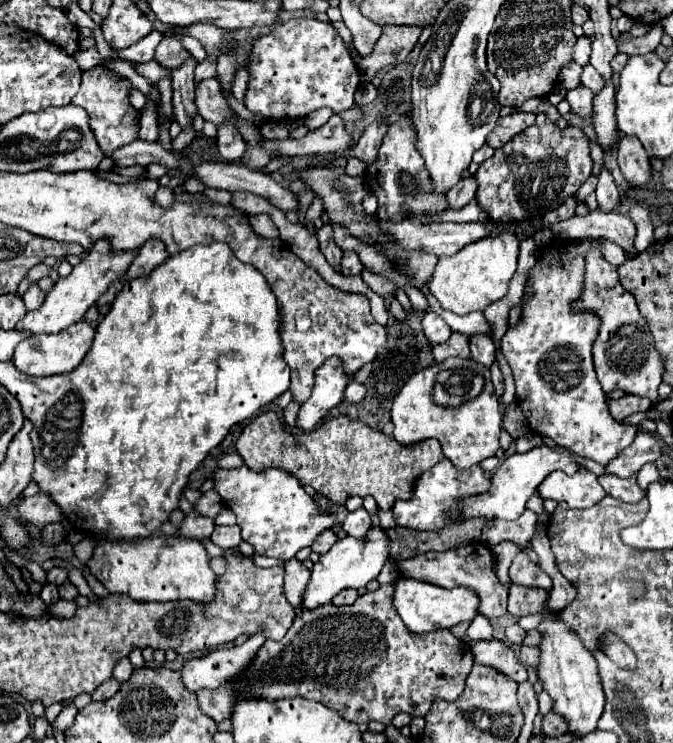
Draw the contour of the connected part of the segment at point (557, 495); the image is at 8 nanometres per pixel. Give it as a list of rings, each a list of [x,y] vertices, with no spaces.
[[[584,470],[576,472],[574,476],[552,472],[538,488],[538,494],[556,502],[568,502],[570,508],[590,508],[606,496],[606,490],[598,484],[596,474]]]

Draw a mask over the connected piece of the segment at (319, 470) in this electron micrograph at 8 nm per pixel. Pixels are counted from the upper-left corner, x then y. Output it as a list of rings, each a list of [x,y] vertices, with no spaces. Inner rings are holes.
[[[262,412],[260,416],[256,416],[242,430],[242,434],[236,442],[236,450],[244,458],[244,462],[250,470],[262,472],[266,468],[280,468],[280,470],[292,474],[294,478],[298,478],[298,482],[302,486],[312,486],[318,494],[326,496],[328,500],[332,500],[338,506],[344,506],[350,496],[360,496],[360,498],[372,496],[382,510],[390,510],[396,500],[410,500],[414,482],[422,476],[422,472],[436,466],[442,458],[442,450],[436,440],[424,440],[414,446],[402,446],[392,436],[384,436],[382,432],[372,430],[370,426],[366,426],[358,420],[348,420],[346,416],[330,418],[310,432],[292,434],[280,424],[280,420],[274,412]]]

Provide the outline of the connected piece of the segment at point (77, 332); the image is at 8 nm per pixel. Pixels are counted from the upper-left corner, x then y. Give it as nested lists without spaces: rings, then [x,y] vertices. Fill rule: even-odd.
[[[78,320],[76,324],[72,324],[68,330],[62,330],[54,336],[28,336],[26,340],[22,340],[22,344],[18,344],[16,352],[14,352],[14,366],[30,376],[52,376],[52,374],[64,374],[64,372],[72,372],[82,358],[88,354],[92,340],[96,334],[96,326],[92,326],[86,320]]]

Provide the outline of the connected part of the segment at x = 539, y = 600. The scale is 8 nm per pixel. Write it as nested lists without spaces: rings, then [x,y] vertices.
[[[512,584],[508,588],[508,612],[514,618],[526,616],[526,614],[538,614],[544,608],[546,598],[548,598],[548,592],[542,588]]]

